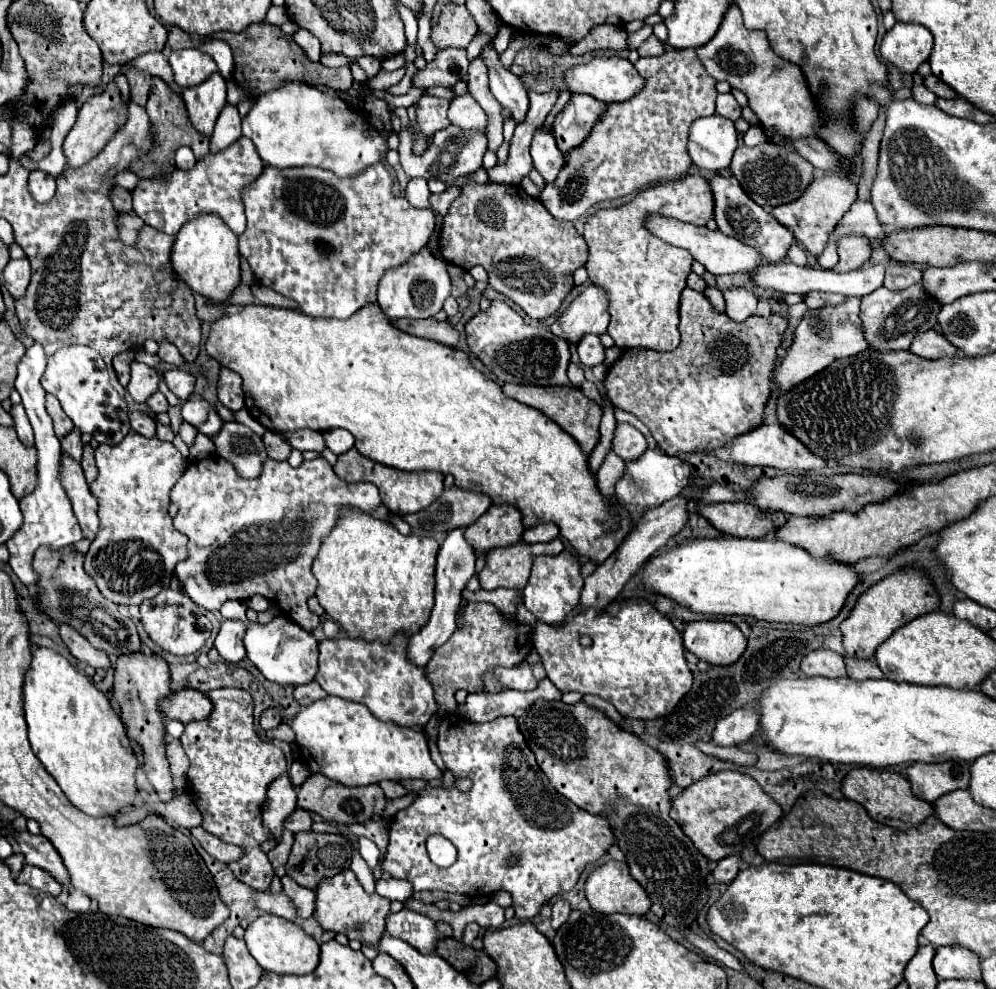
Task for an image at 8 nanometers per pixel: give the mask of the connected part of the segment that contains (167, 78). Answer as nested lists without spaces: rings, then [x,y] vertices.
[[[152,52],[152,54],[144,54],[144,56],[138,56],[134,62],[130,62],[128,66],[124,64],[122,66],[122,74],[130,68],[130,66],[136,66],[136,68],[140,68],[140,70],[144,70],[144,72],[150,72],[152,76],[158,76],[158,78],[162,78],[168,86],[172,86],[178,94],[182,92],[182,88],[180,86],[176,86],[176,82],[174,82],[174,76],[172,76],[172,68],[170,68],[170,64],[168,64],[168,60],[164,58],[164,54],[162,52]]]

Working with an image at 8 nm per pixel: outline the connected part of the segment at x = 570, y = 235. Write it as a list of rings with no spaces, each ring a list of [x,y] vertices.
[[[468,182],[462,186],[462,196],[450,204],[448,214],[444,216],[444,228],[440,234],[440,250],[446,262],[470,270],[474,266],[484,266],[488,272],[490,286],[502,296],[518,304],[530,318],[542,320],[552,316],[566,294],[574,286],[574,270],[586,264],[586,242],[568,222],[556,220],[538,198],[528,196],[516,184],[476,184]]]

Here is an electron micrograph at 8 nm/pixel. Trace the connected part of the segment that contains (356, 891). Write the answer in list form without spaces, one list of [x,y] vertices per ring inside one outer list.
[[[344,870],[318,884],[314,918],[324,930],[342,932],[350,940],[358,940],[362,944],[376,944],[386,932],[388,914],[390,914],[390,900],[378,894],[368,894],[352,870]]]

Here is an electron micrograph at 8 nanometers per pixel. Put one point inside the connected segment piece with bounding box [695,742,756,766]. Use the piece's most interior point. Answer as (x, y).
(734, 754)

